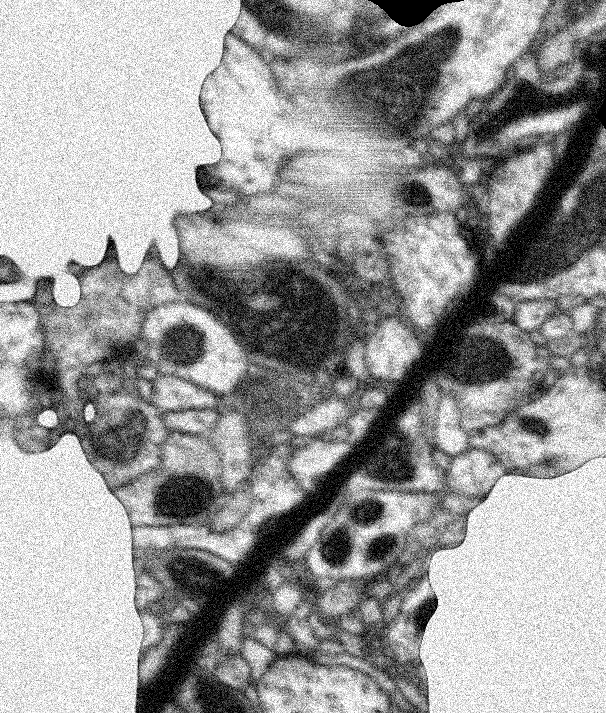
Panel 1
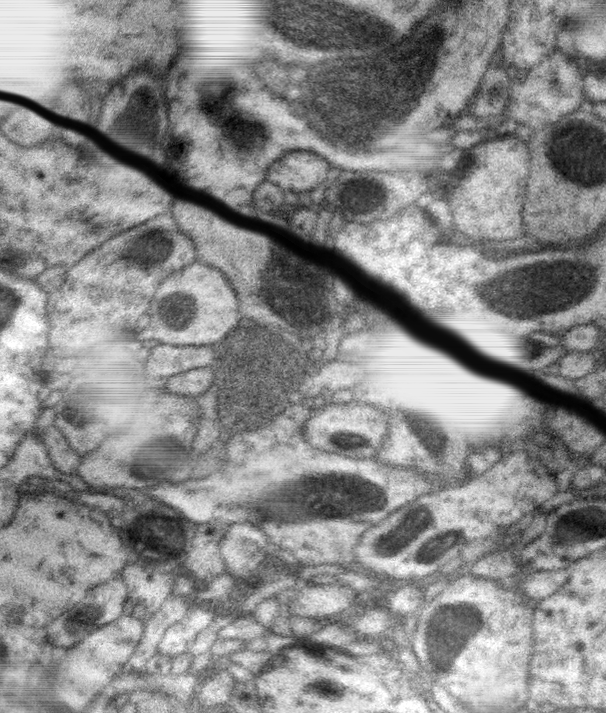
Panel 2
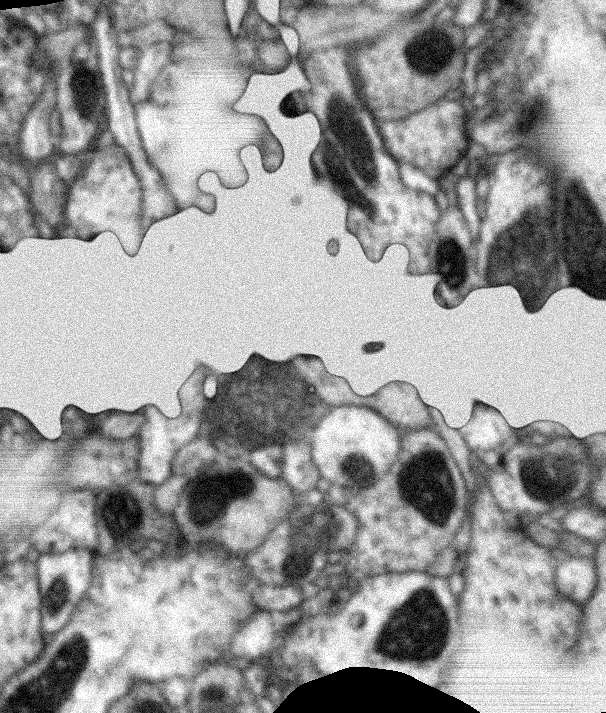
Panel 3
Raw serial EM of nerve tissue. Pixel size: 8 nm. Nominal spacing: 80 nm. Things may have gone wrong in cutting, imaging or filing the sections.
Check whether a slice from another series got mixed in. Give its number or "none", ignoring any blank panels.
none

